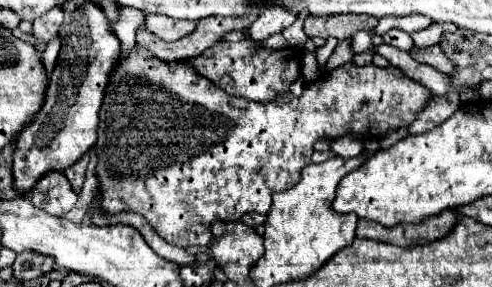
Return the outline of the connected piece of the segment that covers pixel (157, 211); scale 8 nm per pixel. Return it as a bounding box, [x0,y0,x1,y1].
[95,46,431,248]

